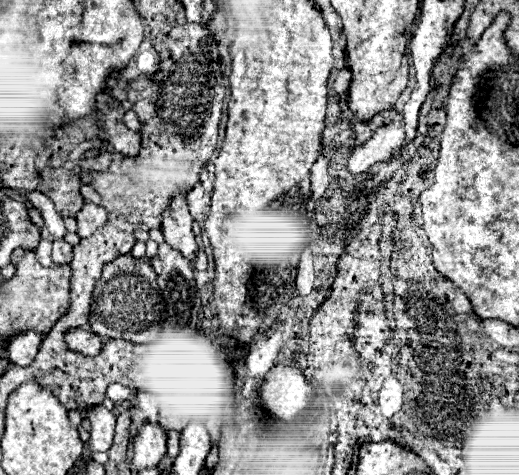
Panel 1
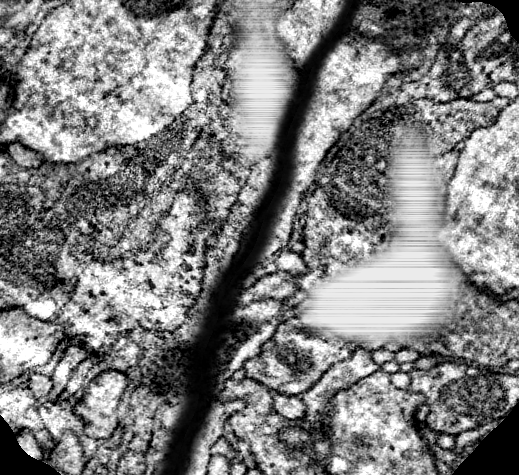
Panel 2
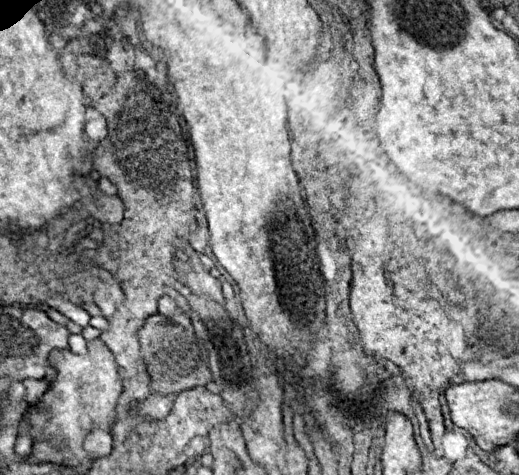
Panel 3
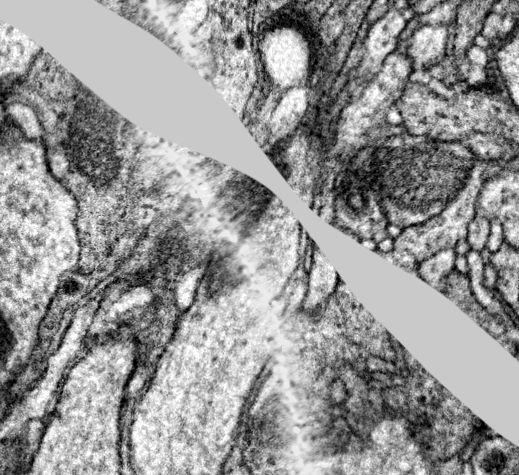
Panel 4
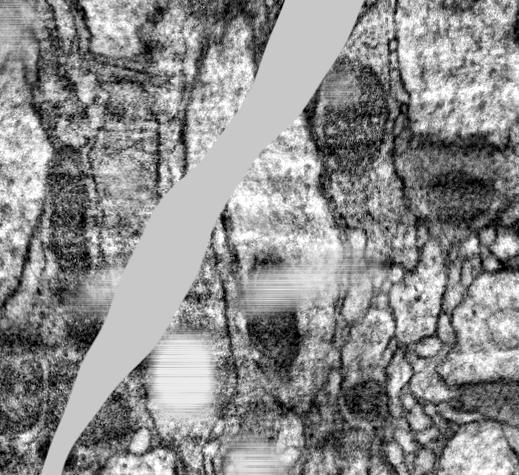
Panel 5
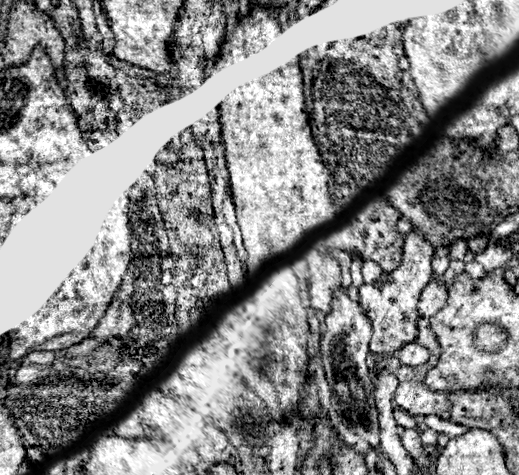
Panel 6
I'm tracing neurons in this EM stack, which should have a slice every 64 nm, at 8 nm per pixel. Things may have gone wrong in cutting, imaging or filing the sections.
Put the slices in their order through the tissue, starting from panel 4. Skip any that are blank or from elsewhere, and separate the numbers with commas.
4, 1, 3, 2, 6, 5

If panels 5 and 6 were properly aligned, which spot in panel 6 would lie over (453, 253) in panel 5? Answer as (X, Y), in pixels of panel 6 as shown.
(436, 259)

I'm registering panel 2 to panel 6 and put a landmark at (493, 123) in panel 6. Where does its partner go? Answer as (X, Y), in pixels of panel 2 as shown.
(514, 296)

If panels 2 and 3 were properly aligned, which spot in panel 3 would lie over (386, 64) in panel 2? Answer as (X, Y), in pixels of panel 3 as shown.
(179, 41)

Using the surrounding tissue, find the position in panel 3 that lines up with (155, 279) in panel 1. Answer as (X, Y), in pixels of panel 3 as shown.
(190, 324)

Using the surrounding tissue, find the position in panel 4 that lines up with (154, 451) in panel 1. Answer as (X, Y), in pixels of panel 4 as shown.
(427, 35)

